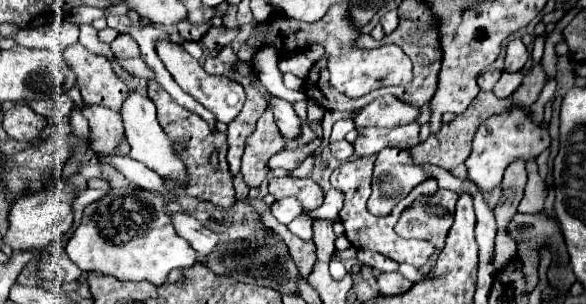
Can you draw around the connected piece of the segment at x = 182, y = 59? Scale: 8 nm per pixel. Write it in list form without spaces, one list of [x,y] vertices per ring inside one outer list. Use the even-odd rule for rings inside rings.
[[[160,41],[156,43],[156,51],[158,51],[158,57],[162,59],[164,67],[170,71],[170,75],[176,79],[176,83],[188,93],[192,95],[196,101],[200,101],[210,113],[214,113],[214,117],[222,123],[230,123],[232,119],[236,119],[236,115],[240,113],[242,105],[244,105],[244,89],[240,83],[236,81],[230,81],[228,77],[218,77],[218,75],[208,75],[202,65],[192,59],[182,45],[176,45],[176,43],[166,43],[166,41]]]

